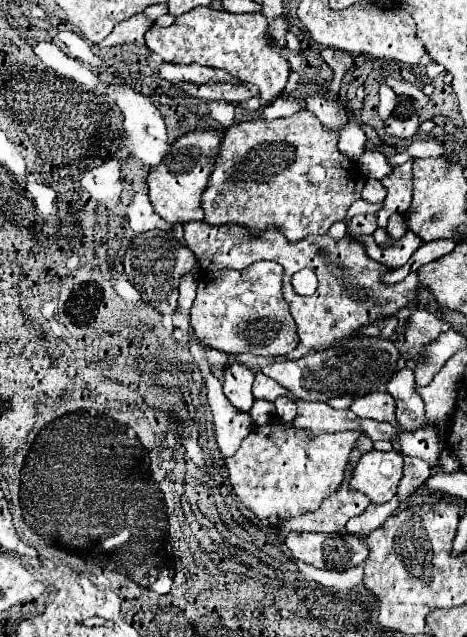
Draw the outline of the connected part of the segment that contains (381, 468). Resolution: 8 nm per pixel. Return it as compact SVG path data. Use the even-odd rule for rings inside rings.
M368 451L360 457L350 487L364 493L374 505L386 503L396 495L402 477L402 455L394 451Z

